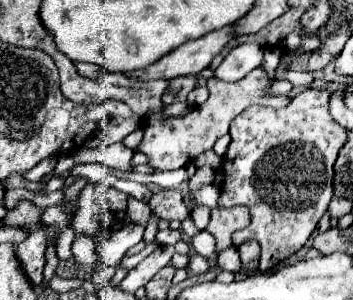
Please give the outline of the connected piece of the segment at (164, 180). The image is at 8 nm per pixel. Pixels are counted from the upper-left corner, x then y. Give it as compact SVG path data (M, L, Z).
M189 163L183 169L177 171L161 171L161 173L141 174L136 172L125 173L117 169L107 169L109 173L116 175L119 179L131 180L138 183L145 183L145 185L159 185L163 189L177 189L183 181L189 181L191 175L195 173L195 165Z

